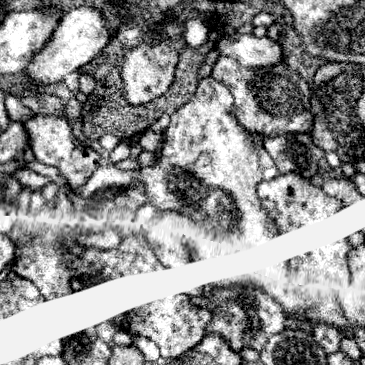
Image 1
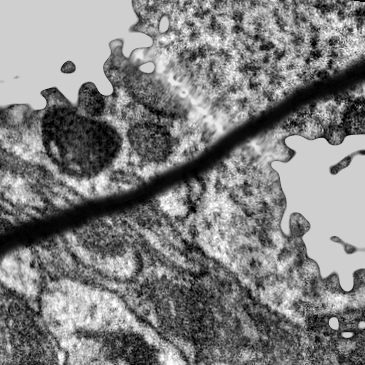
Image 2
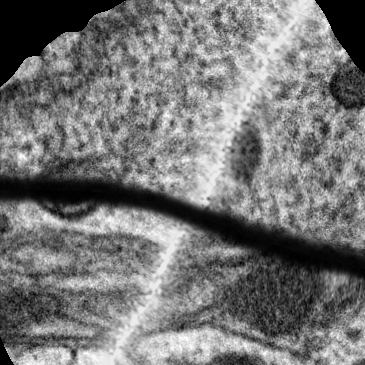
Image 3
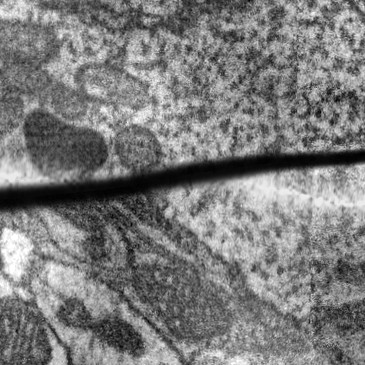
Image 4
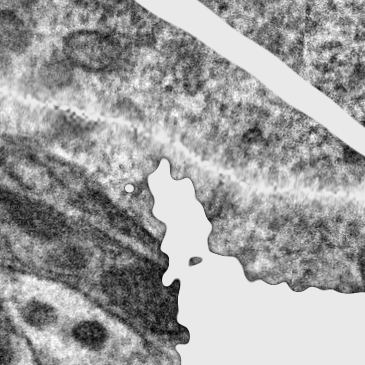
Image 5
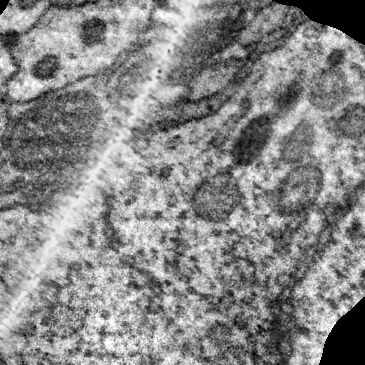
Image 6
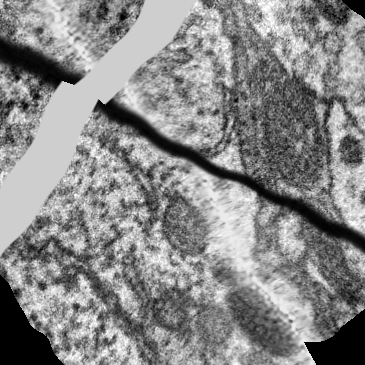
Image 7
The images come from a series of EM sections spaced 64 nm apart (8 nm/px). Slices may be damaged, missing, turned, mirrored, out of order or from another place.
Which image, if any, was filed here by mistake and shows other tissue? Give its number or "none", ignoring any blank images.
1

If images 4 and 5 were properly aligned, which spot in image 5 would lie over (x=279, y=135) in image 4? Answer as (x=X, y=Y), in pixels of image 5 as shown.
(x=265, y=114)

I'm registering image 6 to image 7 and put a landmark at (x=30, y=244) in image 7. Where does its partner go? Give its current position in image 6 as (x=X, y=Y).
(x=267, y=353)

